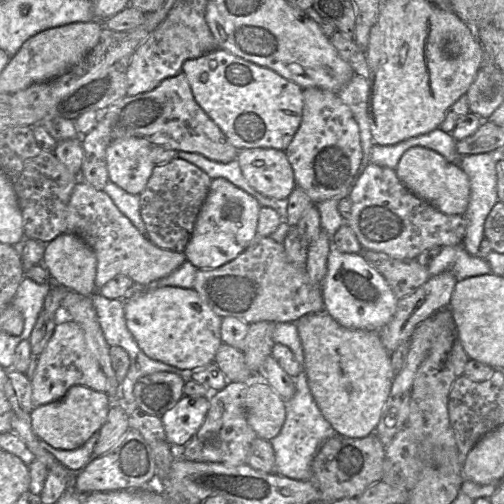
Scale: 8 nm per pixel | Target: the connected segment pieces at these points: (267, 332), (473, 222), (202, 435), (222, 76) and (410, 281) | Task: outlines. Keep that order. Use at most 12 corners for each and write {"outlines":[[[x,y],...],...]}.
{"outlines":[[[274,323],[249,324],[241,352],[254,375],[275,344]],[[492,151],[464,155],[470,181],[462,245],[478,256],[498,202]],[[250,382],[208,397],[198,432],[179,457],[246,463],[257,434],[246,418]],[[223,49],[182,65],[229,142],[285,151],[303,89]],[[367,249],[362,254],[398,299],[431,277],[417,259],[401,260]]]}

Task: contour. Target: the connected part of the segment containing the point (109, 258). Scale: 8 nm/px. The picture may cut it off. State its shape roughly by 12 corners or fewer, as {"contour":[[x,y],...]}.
{"contour":[[82,179],[67,233],[96,255],[97,290],[118,274],[148,285],[186,261],[156,246]]}

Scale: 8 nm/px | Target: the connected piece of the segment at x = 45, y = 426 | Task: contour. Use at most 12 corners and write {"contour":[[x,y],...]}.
{"contour":[[72,386],[35,407],[36,436],[57,449],[81,447],[105,423],[106,392]]}

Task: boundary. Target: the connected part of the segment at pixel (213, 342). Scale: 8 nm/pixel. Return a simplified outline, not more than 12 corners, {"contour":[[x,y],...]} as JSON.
{"contour":[[193,288],[125,300],[148,357],[184,371],[213,363],[222,317]]}

